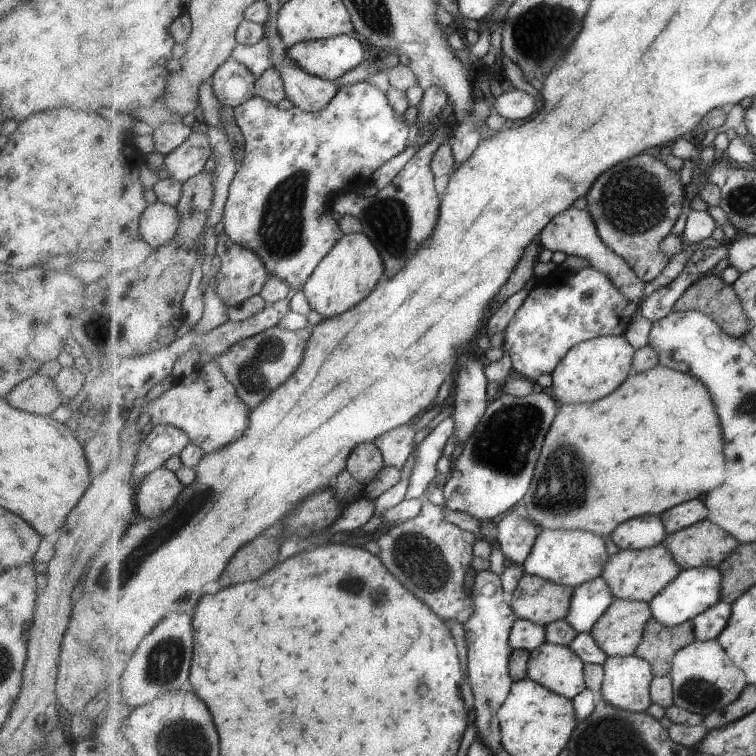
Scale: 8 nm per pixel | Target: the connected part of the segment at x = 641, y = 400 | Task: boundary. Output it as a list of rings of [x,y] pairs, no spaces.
[[[657,365],[645,372],[631,374],[629,378],[617,387],[611,394],[592,403],[564,404],[561,405],[556,419],[542,448],[541,458],[538,460],[533,482],[529,492],[524,496],[524,506],[528,511],[528,519],[544,529],[581,529],[595,532],[602,537],[611,536],[620,524],[638,516],[662,515],[663,512],[679,506],[684,502],[695,500],[702,494],[707,494],[716,488],[721,488],[727,479],[728,457],[725,456],[724,425],[717,414],[716,402],[712,393],[705,386],[703,380],[689,373],[673,370],[667,366]]]

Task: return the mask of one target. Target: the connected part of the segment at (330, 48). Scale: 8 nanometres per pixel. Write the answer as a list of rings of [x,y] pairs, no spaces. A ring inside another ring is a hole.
[[[339,35],[297,43],[288,48],[288,57],[313,76],[337,80],[364,62],[363,45],[353,36]]]

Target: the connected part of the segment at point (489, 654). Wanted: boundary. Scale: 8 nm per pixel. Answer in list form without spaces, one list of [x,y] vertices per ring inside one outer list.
[[[489,569],[473,573],[471,585],[475,614],[469,618],[469,622],[465,622],[463,628],[467,646],[468,680],[474,694],[475,720],[473,725],[478,728],[478,737],[483,740],[483,744],[491,748],[495,754],[497,748],[503,748],[498,715],[500,708],[511,694],[515,682],[512,673],[509,672],[509,664],[511,664],[514,651],[510,644],[510,636],[518,616],[506,596],[501,575],[497,576]]]

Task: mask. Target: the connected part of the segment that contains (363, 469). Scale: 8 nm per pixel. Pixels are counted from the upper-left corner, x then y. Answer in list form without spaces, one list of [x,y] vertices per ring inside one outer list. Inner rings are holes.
[[[372,441],[354,448],[348,458],[347,470],[362,486],[367,486],[385,465],[381,449]]]

